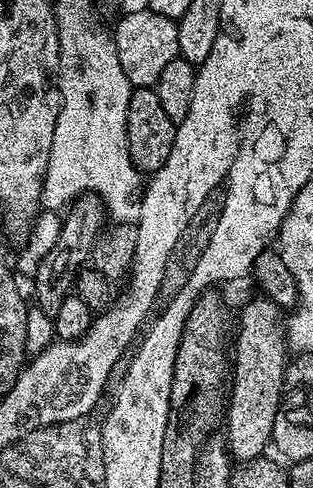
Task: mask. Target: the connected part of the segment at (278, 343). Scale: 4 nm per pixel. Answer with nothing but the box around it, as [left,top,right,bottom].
[226,294,290,462]

